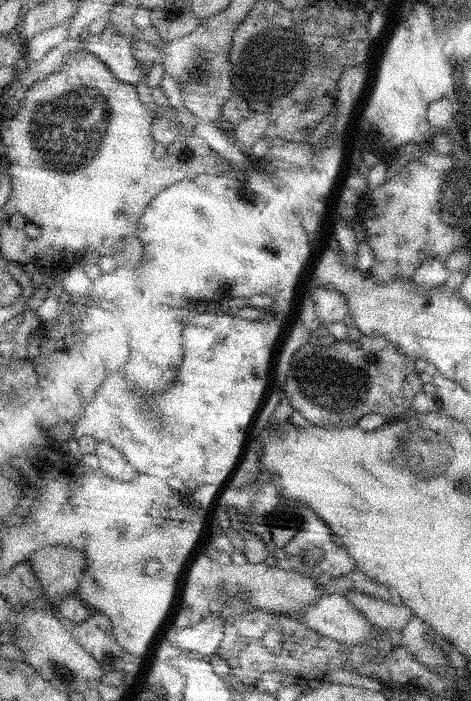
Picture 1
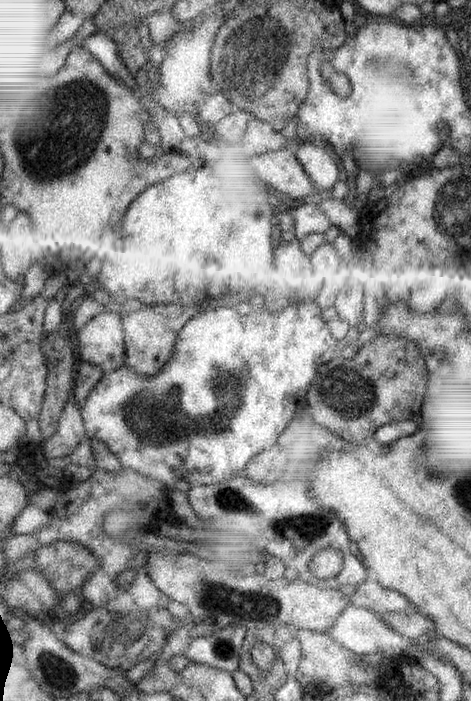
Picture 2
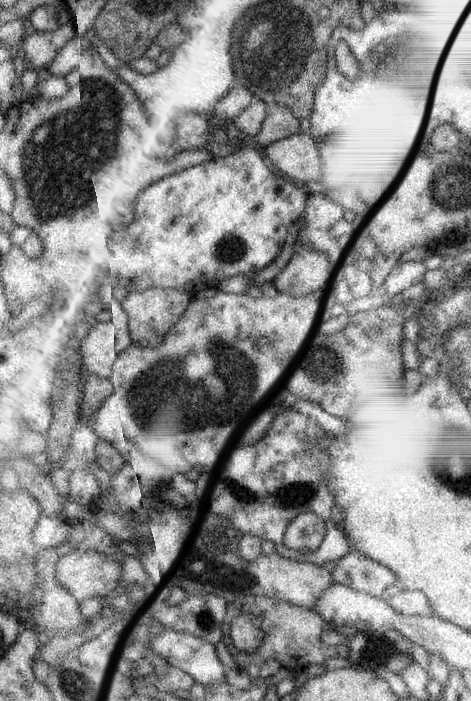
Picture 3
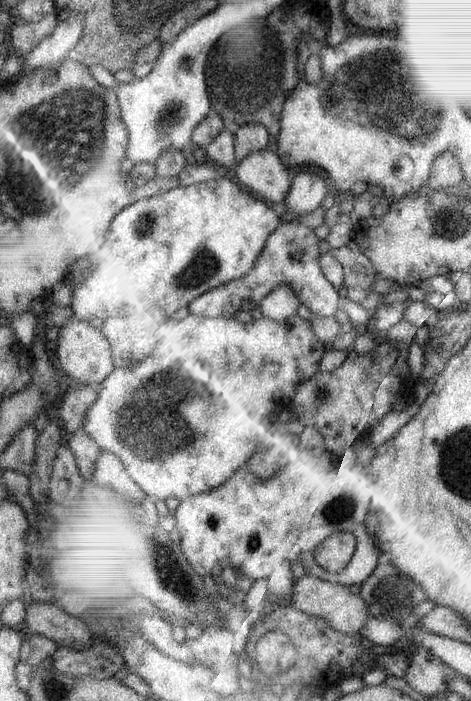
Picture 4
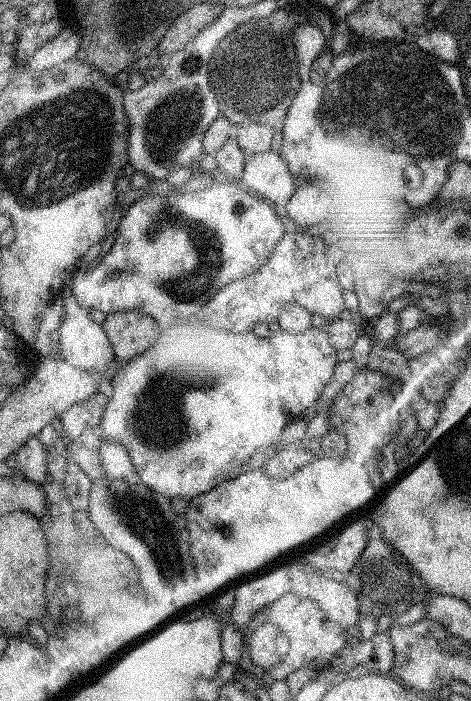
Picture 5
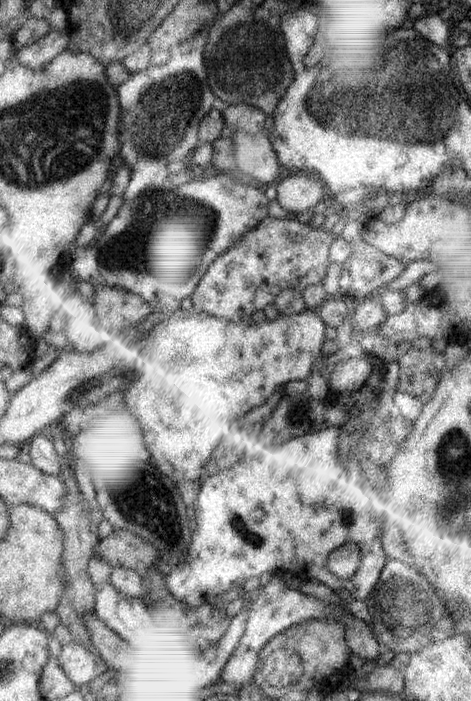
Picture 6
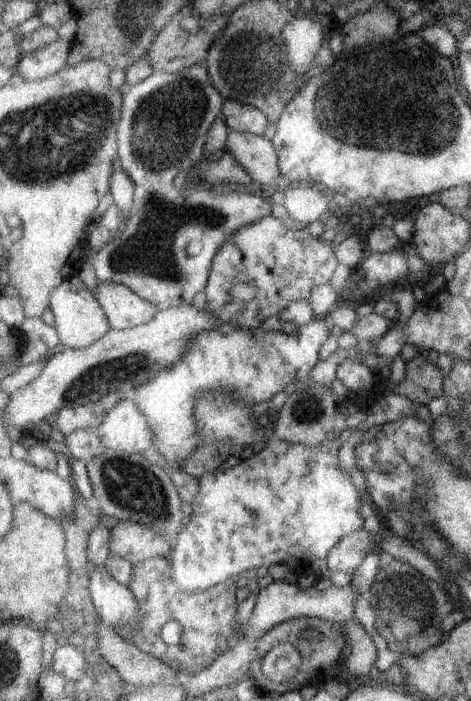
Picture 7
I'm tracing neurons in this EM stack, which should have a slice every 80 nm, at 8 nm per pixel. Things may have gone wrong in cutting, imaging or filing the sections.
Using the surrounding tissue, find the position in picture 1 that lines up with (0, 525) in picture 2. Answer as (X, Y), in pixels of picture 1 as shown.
(4, 523)

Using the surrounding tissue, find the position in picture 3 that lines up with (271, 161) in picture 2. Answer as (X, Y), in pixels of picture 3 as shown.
(293, 149)

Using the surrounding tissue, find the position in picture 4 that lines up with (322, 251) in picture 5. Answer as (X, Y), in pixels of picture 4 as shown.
(310, 243)

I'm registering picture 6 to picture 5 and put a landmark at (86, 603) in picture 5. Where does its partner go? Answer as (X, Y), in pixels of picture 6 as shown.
(87, 585)

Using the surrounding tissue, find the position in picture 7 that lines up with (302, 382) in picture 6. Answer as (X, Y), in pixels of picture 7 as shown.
(309, 386)

